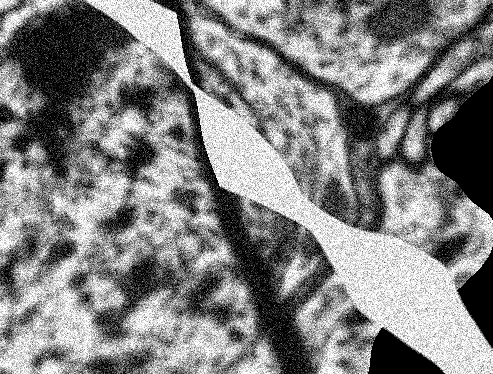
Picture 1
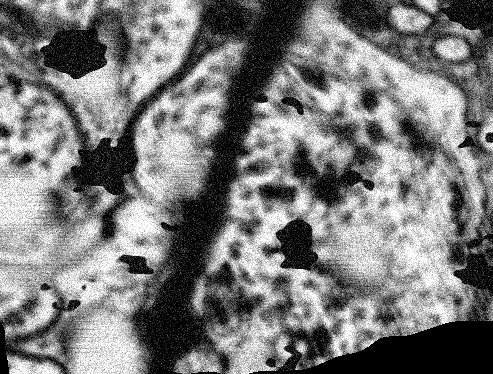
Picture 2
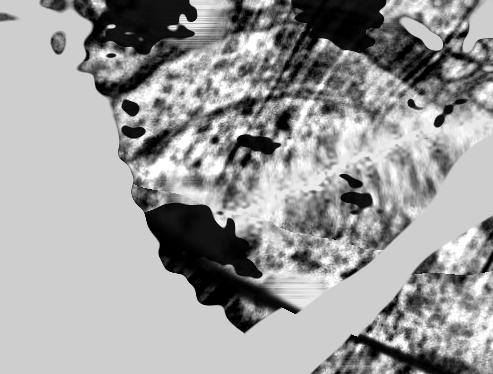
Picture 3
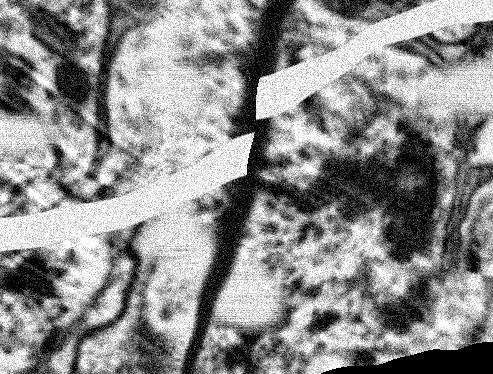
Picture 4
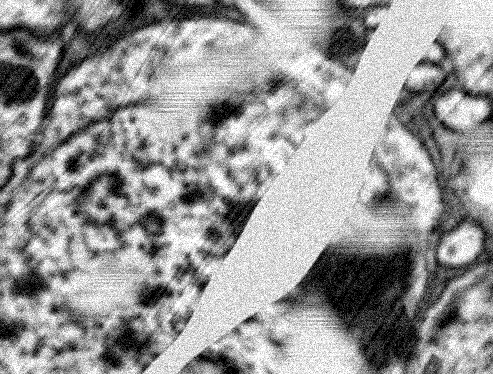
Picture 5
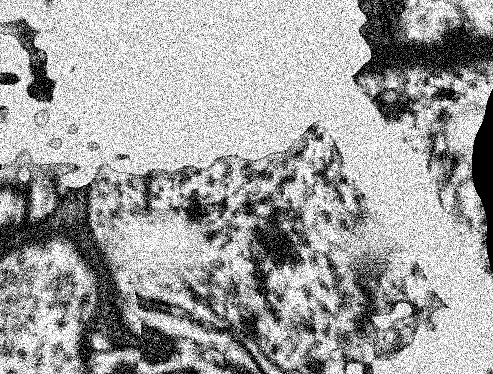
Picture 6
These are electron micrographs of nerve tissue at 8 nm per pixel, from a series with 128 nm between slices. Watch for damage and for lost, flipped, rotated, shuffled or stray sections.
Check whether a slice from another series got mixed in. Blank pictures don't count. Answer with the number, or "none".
none

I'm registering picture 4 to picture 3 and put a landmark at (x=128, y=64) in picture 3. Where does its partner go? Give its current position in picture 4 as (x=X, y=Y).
(x=97, y=52)

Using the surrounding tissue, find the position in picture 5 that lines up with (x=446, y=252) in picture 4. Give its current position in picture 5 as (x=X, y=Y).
(x=428, y=369)

